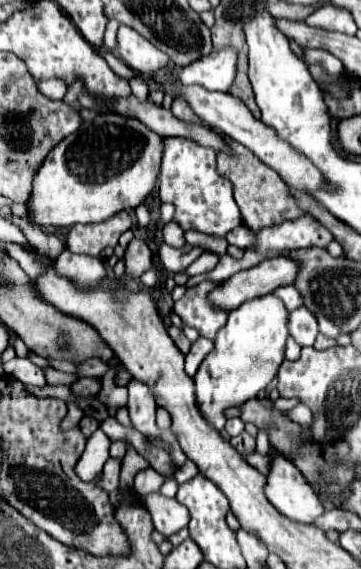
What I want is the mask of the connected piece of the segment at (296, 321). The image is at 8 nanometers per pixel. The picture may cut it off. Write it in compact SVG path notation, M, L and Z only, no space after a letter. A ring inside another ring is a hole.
M300 306L298 310L290 312L290 336L294 336L294 340L300 346L312 346L316 336L318 336L318 322L314 318L312 312L308 312L304 306Z

